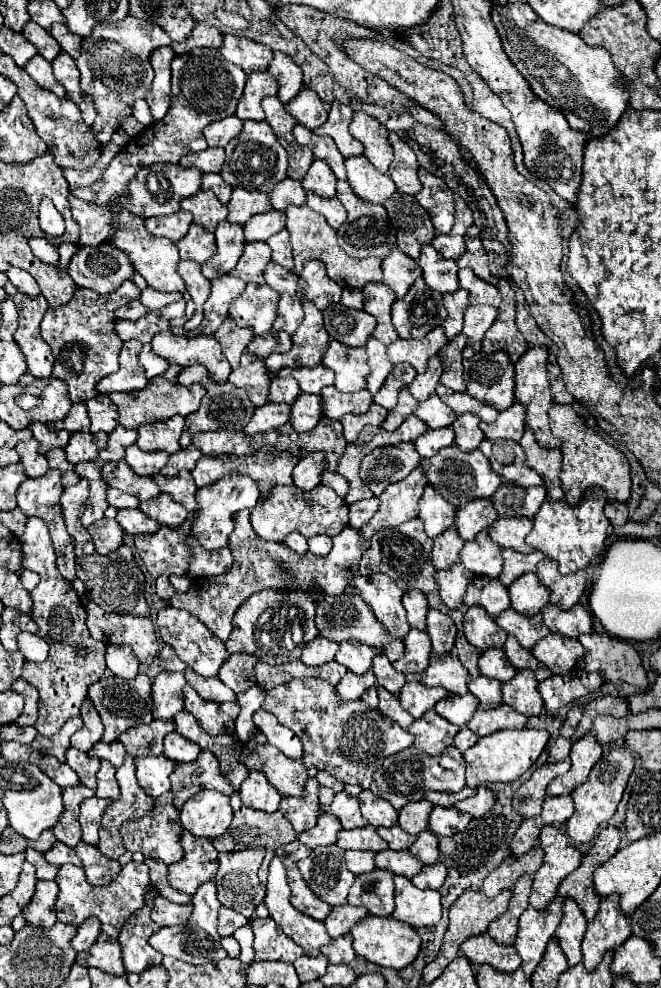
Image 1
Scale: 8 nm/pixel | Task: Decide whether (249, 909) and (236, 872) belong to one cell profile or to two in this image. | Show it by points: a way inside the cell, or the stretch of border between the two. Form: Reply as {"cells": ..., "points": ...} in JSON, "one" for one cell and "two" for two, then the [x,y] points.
{"cells":"one","points":[[243,892]]}

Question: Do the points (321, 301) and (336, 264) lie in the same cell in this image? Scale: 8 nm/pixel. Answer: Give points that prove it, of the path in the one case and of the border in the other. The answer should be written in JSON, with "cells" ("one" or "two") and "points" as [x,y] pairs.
{"cells":"two","points":[[297,275],[300,274],[305,261],[323,261],[329,277],[333,281],[337,281],[343,288]]}

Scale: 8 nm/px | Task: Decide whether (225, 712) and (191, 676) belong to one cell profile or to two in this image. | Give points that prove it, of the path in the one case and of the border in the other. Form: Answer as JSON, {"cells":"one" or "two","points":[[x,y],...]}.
{"cells":"two","points":[[215,703],[233,702],[234,700],[236,700]]}

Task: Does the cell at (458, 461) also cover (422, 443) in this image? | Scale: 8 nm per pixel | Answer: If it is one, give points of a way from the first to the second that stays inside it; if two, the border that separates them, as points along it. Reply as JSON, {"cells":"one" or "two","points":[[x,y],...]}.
{"cells":"two","points":[[422,458],[433,457],[433,455],[437,454],[437,451],[439,451],[439,449],[450,447],[454,444]]}

